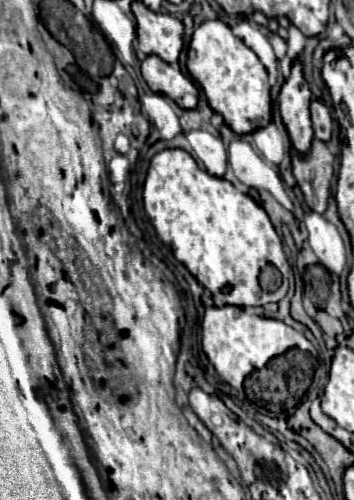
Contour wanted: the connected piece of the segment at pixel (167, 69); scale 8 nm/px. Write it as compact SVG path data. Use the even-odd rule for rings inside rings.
M150 54L142 62L142 76L152 92L172 98L180 108L190 110L198 104L198 88L180 70L174 70L162 58Z

